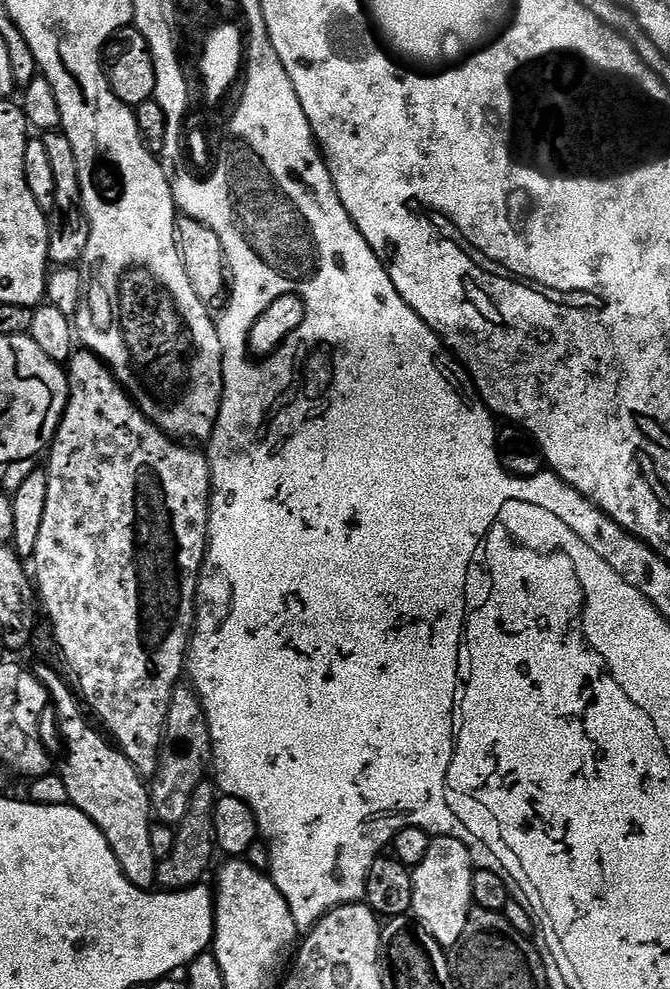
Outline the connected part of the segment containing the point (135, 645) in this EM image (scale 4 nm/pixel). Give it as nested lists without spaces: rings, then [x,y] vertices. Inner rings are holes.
[[[77,350],[72,353],[72,359],[66,365],[68,374],[68,404],[64,407],[64,417],[60,419],[60,429],[56,432],[56,439],[50,445],[50,451],[47,453],[48,465],[46,471],[48,473],[48,489],[46,490],[46,515],[42,517],[42,531],[38,533],[38,546],[31,556],[31,563],[36,563],[36,572],[34,568],[34,584],[38,589],[38,600],[48,611],[46,616],[47,623],[51,624],[54,634],[58,638],[58,646],[62,646],[62,654],[65,662],[68,663],[71,675],[76,675],[76,680],[80,683],[78,692],[81,697],[100,715],[102,723],[108,727],[107,735],[114,741],[115,747],[119,748],[124,753],[126,759],[134,765],[136,771],[141,777],[150,778],[155,774],[156,768],[160,765],[160,744],[164,741],[164,723],[166,722],[166,714],[168,713],[168,703],[172,697],[172,691],[176,689],[177,684],[181,683],[182,677],[186,672],[186,661],[188,659],[188,646],[192,642],[192,629],[196,627],[196,587],[200,581],[200,571],[204,565],[204,556],[208,552],[208,507],[212,504],[212,475],[210,474],[210,466],[208,465],[208,457],[203,451],[200,452],[199,447],[189,446],[187,443],[181,442],[171,436],[167,436],[154,421],[148,419],[140,407],[137,406],[135,400],[124,391],[124,387],[116,381],[116,375],[113,374],[111,368],[104,361],[98,359],[93,352],[87,350]]]

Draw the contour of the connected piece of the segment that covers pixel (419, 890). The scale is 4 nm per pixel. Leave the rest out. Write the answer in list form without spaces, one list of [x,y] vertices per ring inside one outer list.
[[[437,836],[430,842],[430,850],[418,867],[411,869],[414,882],[414,902],[411,915],[417,924],[446,950],[455,948],[458,938],[462,938],[462,929],[466,918],[474,907],[472,903],[472,873],[474,865],[472,855],[453,836]]]

